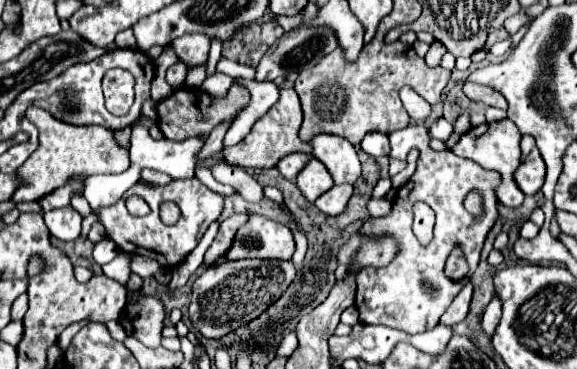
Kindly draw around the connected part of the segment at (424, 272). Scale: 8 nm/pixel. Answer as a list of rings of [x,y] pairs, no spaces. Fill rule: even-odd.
[[[409,124],[407,128],[389,134],[389,144],[391,156],[395,158],[407,156],[411,148],[419,148],[421,156],[417,160],[417,170],[409,178],[409,182],[397,190],[391,214],[385,218],[369,218],[363,224],[363,228],[349,240],[349,244],[341,248],[339,262],[351,264],[364,237],[375,238],[393,232],[393,236],[401,240],[401,256],[397,256],[397,260],[393,260],[389,268],[363,268],[361,272],[357,272],[355,306],[359,310],[359,320],[365,324],[385,324],[407,334],[419,334],[439,324],[443,312],[449,308],[449,304],[461,292],[461,288],[469,282],[469,276],[465,276],[461,282],[453,282],[443,274],[451,250],[459,246],[469,264],[469,272],[477,268],[485,236],[497,220],[497,198],[493,188],[499,184],[499,176],[497,172],[483,170],[479,164],[473,164],[471,160],[455,156],[451,150],[433,152],[429,148],[429,132],[419,124]],[[471,190],[477,190],[483,198],[483,214],[477,218],[471,216],[463,204]],[[415,202],[425,202],[435,212],[435,234],[429,246],[421,246],[411,230],[411,208]],[[425,284],[429,284],[433,292],[427,292]]]

